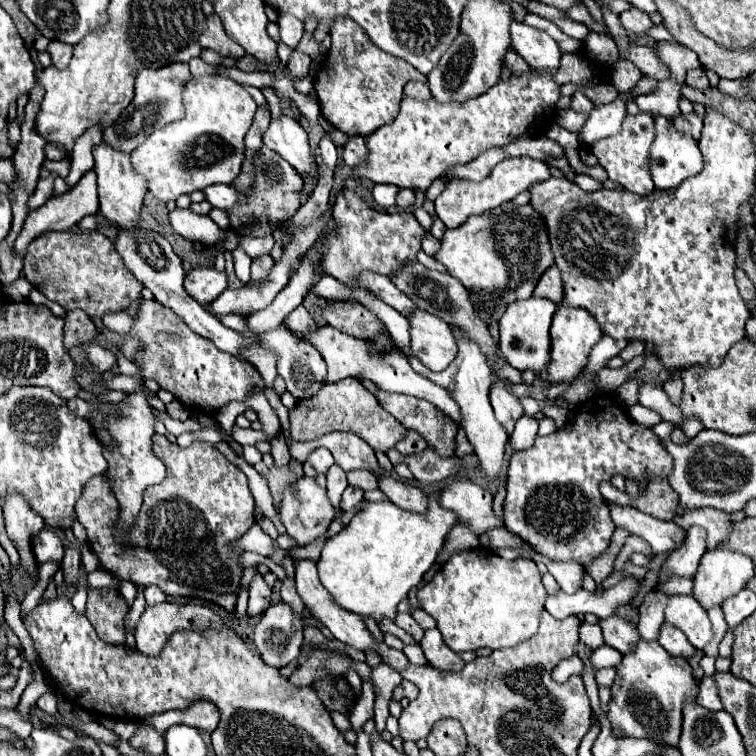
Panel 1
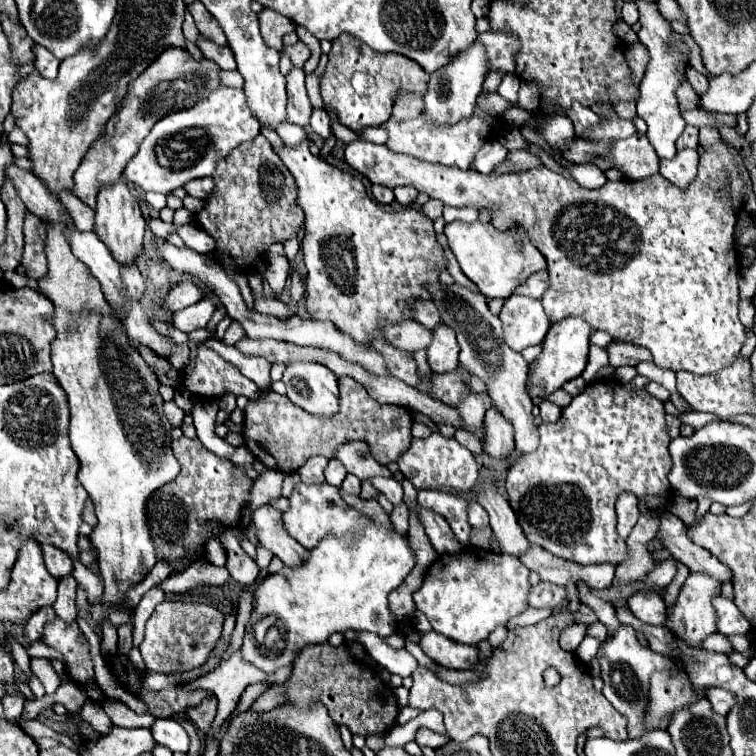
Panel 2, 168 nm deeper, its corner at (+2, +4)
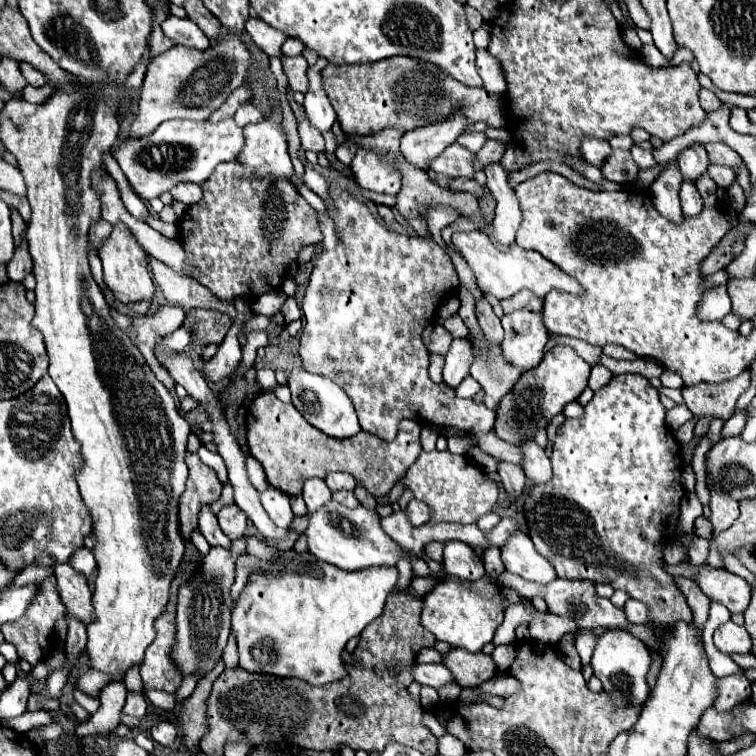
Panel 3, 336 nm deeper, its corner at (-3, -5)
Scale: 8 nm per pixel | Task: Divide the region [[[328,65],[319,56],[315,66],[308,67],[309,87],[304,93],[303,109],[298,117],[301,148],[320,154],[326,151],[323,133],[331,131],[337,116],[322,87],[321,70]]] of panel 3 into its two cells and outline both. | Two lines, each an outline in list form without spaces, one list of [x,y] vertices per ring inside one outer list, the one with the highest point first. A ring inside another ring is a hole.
[[[319,56],[315,66],[308,67],[309,87],[304,93],[302,103],[302,113],[309,117],[309,120],[313,122],[313,126],[317,127],[322,134],[331,131],[337,120],[331,102],[329,102],[329,98],[322,87],[320,73],[326,65],[328,65],[328,61]]]
[[[301,113],[299,115],[297,128],[302,149],[305,151],[314,151],[316,154],[326,151],[323,134],[317,127],[313,126],[313,122],[309,120],[306,114]]]

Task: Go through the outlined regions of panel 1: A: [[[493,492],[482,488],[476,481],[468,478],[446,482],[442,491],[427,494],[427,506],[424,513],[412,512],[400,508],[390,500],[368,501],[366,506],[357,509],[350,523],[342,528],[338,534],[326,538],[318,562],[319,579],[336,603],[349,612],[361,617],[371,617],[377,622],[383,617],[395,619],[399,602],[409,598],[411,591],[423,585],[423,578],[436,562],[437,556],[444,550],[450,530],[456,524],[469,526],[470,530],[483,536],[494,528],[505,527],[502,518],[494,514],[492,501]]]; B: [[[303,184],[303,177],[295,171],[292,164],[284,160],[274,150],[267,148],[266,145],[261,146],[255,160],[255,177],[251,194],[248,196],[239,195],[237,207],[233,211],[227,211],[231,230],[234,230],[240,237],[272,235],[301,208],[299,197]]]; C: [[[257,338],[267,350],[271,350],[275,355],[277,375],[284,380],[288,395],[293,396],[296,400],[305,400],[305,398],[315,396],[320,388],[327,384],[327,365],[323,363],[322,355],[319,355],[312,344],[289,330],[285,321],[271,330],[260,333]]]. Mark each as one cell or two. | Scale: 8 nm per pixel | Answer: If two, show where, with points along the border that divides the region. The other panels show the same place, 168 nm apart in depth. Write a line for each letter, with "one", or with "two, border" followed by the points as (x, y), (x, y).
A: two, border (441, 491), (439, 493), (439, 502), (446, 508), (451, 509), (459, 522)
B: one
C: one

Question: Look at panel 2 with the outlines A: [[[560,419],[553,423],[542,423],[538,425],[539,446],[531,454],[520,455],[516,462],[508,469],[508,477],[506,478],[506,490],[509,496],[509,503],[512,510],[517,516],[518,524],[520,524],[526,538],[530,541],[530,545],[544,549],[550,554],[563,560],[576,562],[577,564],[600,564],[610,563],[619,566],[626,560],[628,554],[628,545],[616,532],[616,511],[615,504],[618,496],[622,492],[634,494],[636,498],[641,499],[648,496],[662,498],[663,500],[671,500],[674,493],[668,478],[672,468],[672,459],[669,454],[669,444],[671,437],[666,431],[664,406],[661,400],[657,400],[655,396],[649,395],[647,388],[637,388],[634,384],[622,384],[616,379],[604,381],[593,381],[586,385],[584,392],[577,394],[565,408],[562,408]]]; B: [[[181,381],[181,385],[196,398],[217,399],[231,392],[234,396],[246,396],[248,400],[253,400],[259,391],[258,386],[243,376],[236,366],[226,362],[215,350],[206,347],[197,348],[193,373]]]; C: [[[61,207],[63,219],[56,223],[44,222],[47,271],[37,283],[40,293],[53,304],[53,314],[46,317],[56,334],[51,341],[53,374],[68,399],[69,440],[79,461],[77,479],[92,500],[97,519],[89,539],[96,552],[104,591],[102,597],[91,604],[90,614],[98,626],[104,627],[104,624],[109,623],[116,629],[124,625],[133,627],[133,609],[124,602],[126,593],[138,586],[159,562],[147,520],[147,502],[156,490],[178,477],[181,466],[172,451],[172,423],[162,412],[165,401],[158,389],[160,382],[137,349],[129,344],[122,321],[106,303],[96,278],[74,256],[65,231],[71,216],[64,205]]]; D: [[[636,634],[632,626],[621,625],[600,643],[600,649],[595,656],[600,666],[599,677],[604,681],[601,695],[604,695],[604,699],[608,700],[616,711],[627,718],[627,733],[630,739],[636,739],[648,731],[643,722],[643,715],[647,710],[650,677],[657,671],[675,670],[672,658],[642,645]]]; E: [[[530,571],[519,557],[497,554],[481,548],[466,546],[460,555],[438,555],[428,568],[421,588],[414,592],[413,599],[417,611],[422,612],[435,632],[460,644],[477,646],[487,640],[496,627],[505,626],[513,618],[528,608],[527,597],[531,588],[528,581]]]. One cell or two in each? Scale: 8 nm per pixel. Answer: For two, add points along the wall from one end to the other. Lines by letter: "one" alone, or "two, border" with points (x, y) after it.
A: one
B: one
C: one
D: one
E: one

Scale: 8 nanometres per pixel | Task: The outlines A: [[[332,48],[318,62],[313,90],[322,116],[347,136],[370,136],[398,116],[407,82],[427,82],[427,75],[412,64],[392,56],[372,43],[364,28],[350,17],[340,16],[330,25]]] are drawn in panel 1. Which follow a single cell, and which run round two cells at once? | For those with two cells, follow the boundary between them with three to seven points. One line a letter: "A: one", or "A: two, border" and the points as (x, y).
A: one

